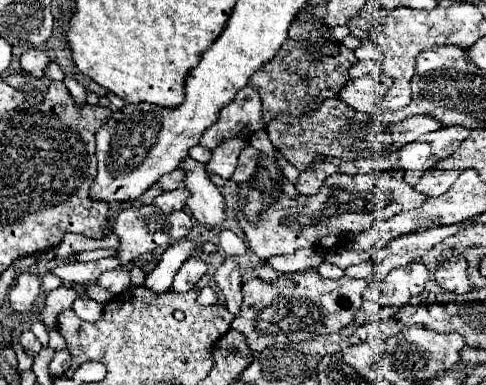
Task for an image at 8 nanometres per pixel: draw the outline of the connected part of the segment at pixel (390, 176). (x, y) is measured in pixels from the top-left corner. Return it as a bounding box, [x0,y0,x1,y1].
[235,172,427,260]

